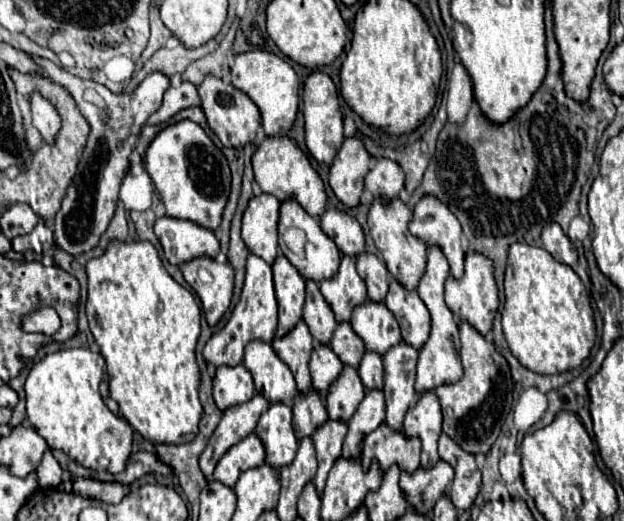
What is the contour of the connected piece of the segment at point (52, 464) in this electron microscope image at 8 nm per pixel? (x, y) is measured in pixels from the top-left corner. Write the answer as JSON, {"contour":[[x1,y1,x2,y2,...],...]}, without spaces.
{"contour":[[47,451,43,455,43,461,37,467,37,475,39,475,39,483,41,487,57,487,61,481,61,473,63,469,59,467,59,463,55,461,55,457,51,455,51,451]]}

